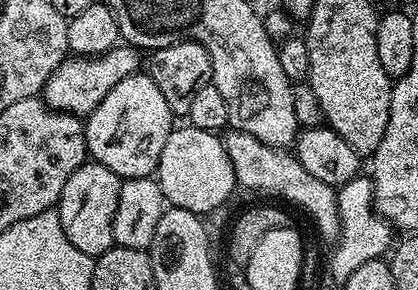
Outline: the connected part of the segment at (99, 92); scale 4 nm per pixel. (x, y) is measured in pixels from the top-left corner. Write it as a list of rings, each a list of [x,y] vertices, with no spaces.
[[[117,44],[114,49],[99,54],[97,58],[69,56],[50,76],[50,80],[46,80],[42,91],[44,103],[51,110],[61,110],[63,114],[90,115],[94,108],[98,108],[98,104],[102,104],[103,98],[110,93],[110,88],[114,88],[114,84],[126,80],[126,76],[141,69],[140,58],[141,51],[127,44]]]

